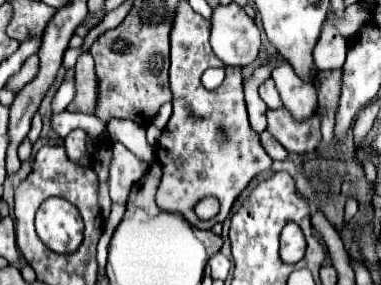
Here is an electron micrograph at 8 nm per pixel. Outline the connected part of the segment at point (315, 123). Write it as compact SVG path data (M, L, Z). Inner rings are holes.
M286 109L268 111L268 127L270 135L284 145L286 151L294 153L312 153L320 143L320 115L312 115L304 123L296 123Z

